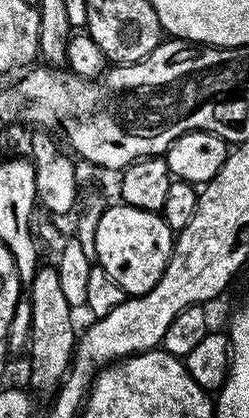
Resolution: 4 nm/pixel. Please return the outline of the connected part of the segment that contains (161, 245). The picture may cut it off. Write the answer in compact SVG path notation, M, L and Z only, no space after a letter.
M115 202L105 209L96 226L95 256L102 268L125 290L127 297L143 296L166 272L170 255L174 253L175 233L157 212L133 208L130 204Z

